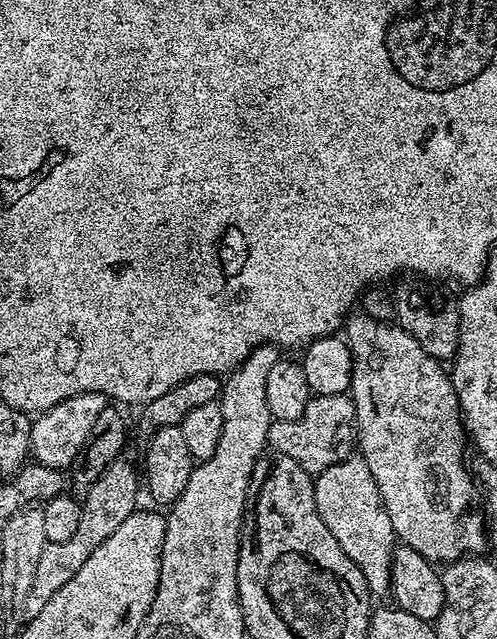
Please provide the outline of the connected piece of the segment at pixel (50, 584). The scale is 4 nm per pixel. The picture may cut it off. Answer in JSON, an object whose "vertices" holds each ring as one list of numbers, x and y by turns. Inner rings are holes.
{"vertices":[[126,457,112,461,112,465,108,469,104,469,104,473,100,473,100,477,96,477,93,485,85,488,86,499,81,500,80,529,76,529,75,535,68,541,47,543,44,553,40,553,40,561,36,565,32,585,28,589,25,601,20,604,21,610,26,610,27,616,40,613,40,609,44,609,44,605,48,605,52,593,56,593,56,589,68,585,68,581,72,581,72,577,76,577,80,565,84,565,84,561,88,561,88,557,92,553,96,553,96,549,100,545,104,545,104,541,108,541,108,537,112,537,112,533,116,533,116,529,120,529,120,521,127,519,139,506,138,491,140,495,139,468,137,471,126,460]]}

